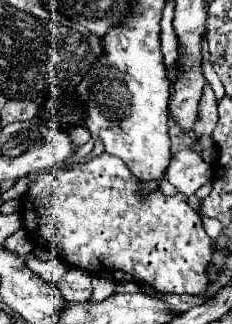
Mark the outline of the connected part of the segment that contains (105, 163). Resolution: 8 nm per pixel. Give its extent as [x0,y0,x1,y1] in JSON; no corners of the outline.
[22,153,212,295]

